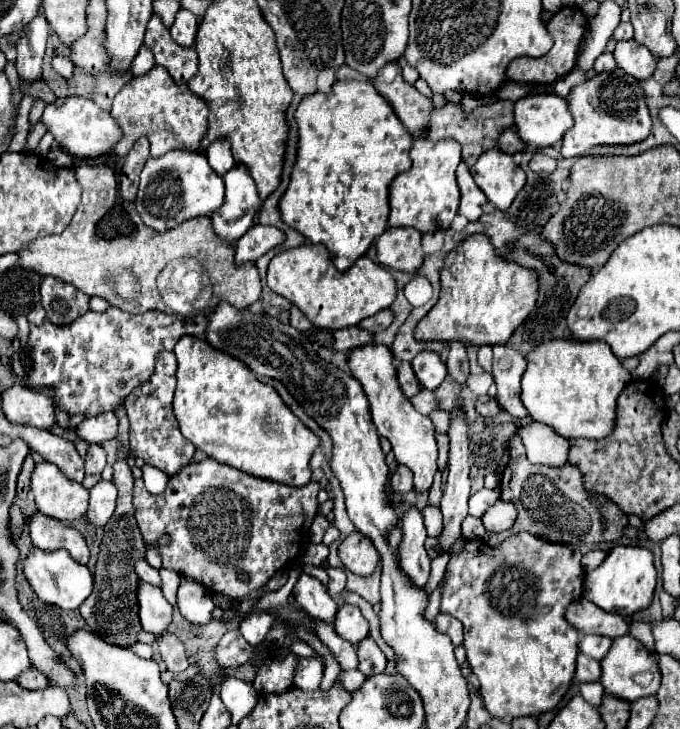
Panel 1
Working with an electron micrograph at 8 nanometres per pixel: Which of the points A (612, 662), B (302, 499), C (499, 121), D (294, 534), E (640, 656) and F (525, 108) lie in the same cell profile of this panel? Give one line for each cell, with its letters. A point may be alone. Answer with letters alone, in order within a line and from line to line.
A E
B D
C
F

